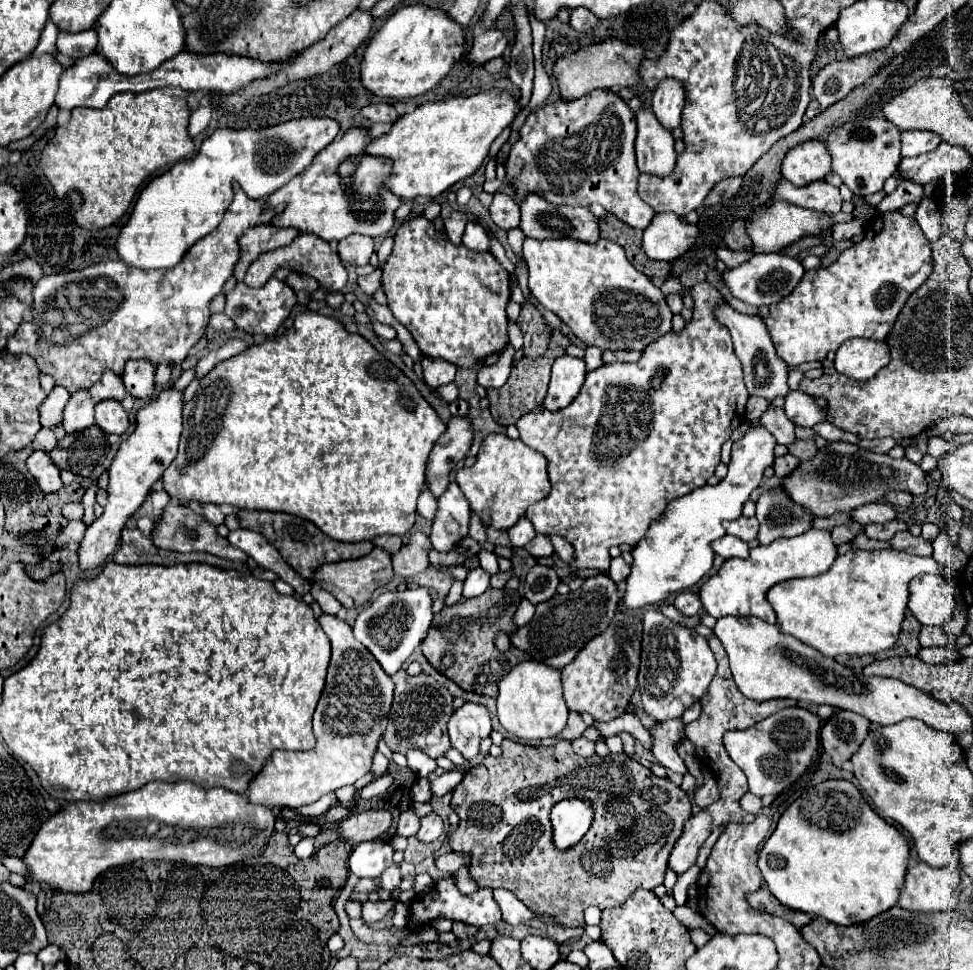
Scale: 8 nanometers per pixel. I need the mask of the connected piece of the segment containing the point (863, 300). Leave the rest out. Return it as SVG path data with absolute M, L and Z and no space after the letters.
M901 211L877 213L867 225L863 241L855 243L851 249L841 253L837 261L829 267L805 271L801 283L793 289L793 293L789 293L777 305L773 305L769 309L767 319L763 317L763 323L773 339L779 359L783 359L791 369L795 369L805 361L823 361L829 351L837 351L841 343L853 337L883 341L889 335L905 301L915 289L919 289L927 281L931 269L931 243L923 235L915 217L907 217Z

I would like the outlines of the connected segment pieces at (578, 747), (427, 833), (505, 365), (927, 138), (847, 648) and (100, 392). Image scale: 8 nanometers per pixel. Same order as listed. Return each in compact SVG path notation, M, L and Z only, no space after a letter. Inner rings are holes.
M585 737L573 739L573 741L571 741L571 747L573 747L573 751L575 751L579 757L591 757L591 755L595 753L595 743L593 743L593 741L587 741Z
M429 813L425 817L421 817L421 829L417 833L417 839L423 843L431 843L435 841L439 835L443 833L443 821L437 813Z
M507 345L501 353L499 353L499 359L495 365L483 365L477 373L477 383L481 383L485 389L489 387L501 387L509 373L511 373L511 365L513 365L513 355L515 355L515 349L511 345Z
M901 131L901 141L901 157L915 157L933 151L941 143L941 137L931 131Z
M853 549L837 557L823 575L791 579L771 587L767 601L775 609L783 633L797 637L823 655L875 655L895 645L909 601L909 581L921 573L939 573L937 561L893 549Z
M105 371L105 375L101 377L101 381L97 381L97 383L89 389L89 393L91 393L93 403L105 401L105 399L123 401L123 397L127 395L121 377L117 377L113 371Z

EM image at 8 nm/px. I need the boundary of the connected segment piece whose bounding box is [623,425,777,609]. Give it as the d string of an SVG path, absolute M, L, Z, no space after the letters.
M751 427L743 439L733 443L733 455L729 463L729 473L717 485L705 485L671 501L667 511L651 525L649 533L635 545L631 573L625 579L625 595L623 607L641 609L647 605L661 605L669 597L693 587L699 583L703 575L707 575L713 567L713 547L711 543L725 535L723 519L741 517L741 509L749 499L751 491L759 487L763 471L775 461L775 437L763 427Z

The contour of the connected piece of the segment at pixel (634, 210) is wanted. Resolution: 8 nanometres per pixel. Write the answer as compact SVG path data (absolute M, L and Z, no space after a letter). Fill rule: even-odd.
M593 89L575 101L553 101L531 111L519 129L519 141L511 147L507 159L507 179L515 189L515 203L521 203L529 193L537 193L553 205L589 207L599 203L617 219L633 229L647 229L655 211L637 193L637 165L635 165L635 113L611 89Z

